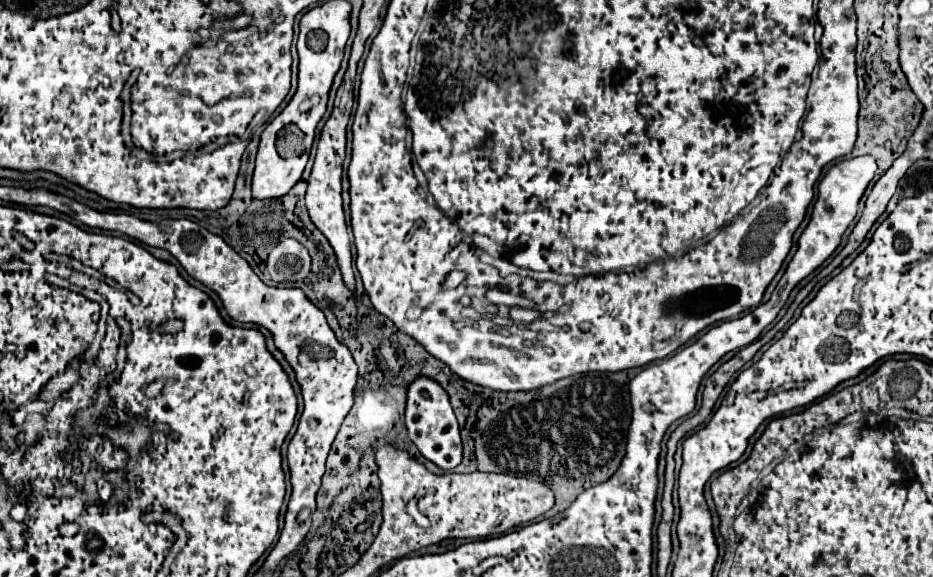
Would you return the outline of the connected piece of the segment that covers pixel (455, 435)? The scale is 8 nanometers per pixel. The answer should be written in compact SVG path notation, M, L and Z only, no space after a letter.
M417 378L415 384L411 384L407 392L407 410L405 410L405 422L409 430L409 438L419 448L419 452L437 464L439 468L451 472L457 468L463 460L463 444L459 436L459 424L453 414L453 408L449 404L447 392L429 378Z

